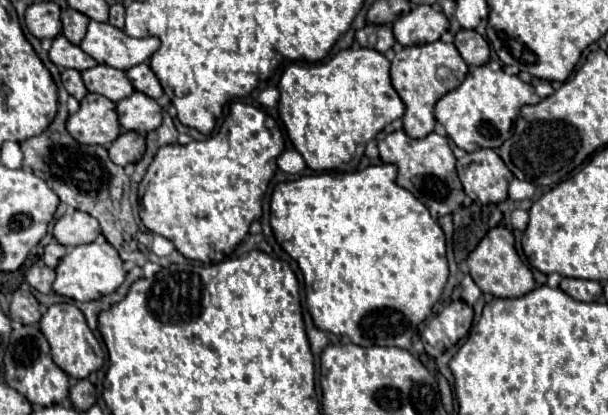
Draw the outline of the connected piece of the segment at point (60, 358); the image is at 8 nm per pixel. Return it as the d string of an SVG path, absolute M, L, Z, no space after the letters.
M68 302L52 304L46 310L46 314L42 316L42 320L40 320L40 330L42 330L42 334L46 336L46 340L48 340L50 348L52 348L54 362L68 376L80 380L80 378L88 378L88 374L92 374L92 372L102 368L102 364L104 364L102 348L98 344L96 336L92 334L92 330L88 328L84 314L74 304L68 304Z

